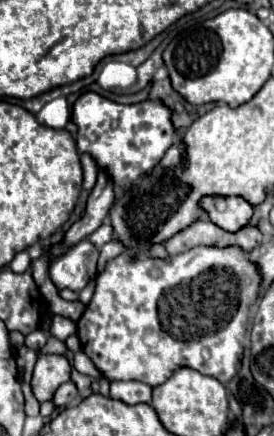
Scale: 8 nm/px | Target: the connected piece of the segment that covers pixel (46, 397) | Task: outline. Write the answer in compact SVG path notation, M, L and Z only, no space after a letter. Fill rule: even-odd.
M38 355L34 373L32 373L32 393L44 403L50 401L56 389L70 379L70 363L64 355Z

